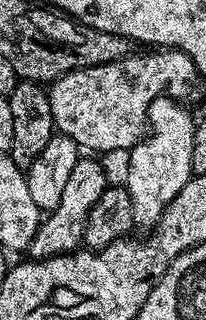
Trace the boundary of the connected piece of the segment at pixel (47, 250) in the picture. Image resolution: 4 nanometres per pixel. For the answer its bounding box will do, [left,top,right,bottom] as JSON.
[28,155,108,260]

